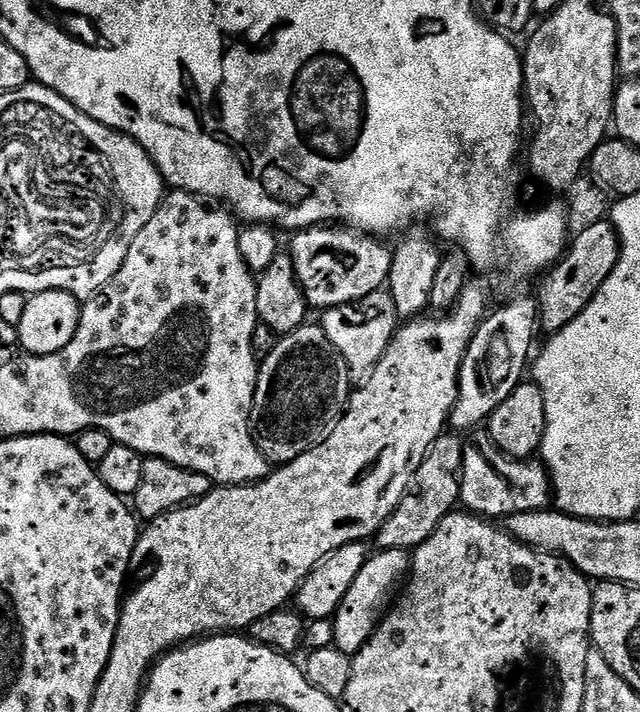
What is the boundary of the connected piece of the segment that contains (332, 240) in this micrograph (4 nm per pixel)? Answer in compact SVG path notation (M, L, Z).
M317 226L306 228L295 233L290 255L294 262L294 270L298 282L304 291L309 309L327 310L341 308L347 304L366 298L366 294L381 291L387 285L390 266L392 265L391 247L387 248L383 239L369 236L368 233L347 226Z

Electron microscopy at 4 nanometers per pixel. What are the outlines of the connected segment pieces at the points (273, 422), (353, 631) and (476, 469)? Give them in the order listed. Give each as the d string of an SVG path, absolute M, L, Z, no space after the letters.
M306 322L298 330L291 332L289 336L279 337L274 346L274 351L268 356L263 357L258 364L258 371L256 374L256 393L254 394L252 413L250 414L248 423L252 425L252 437L258 446L258 450L269 460L269 462L276 466L289 464L294 458L298 458L302 454L309 452L312 448L318 447L318 445L331 434L334 430L334 426L344 416L344 409L348 407L348 401L354 391L354 377L352 373L348 371L346 362L340 357L338 350L330 342L330 338L326 338L323 327L321 327L319 323L312 323L313 322Z
M376 550L369 555L368 561L358 573L358 578L354 578L350 590L346 590L346 598L342 598L332 620L334 646L338 650L353 657L362 650L362 646L366 646L366 642L375 634L376 627L380 625L381 619L393 599L392 591L396 587L398 587L397 589L401 587L402 581L409 575L409 572L410 556L405 550Z
M476 430L467 437L464 445L464 457L460 467L460 504L469 513L481 518L496 518L501 516L507 518L514 514L526 514L527 512L537 512L539 508L548 508L550 497L553 495L550 483L550 473L543 463L529 462L526 460L515 460L513 456L508 456L496 443L488 437L487 431Z

